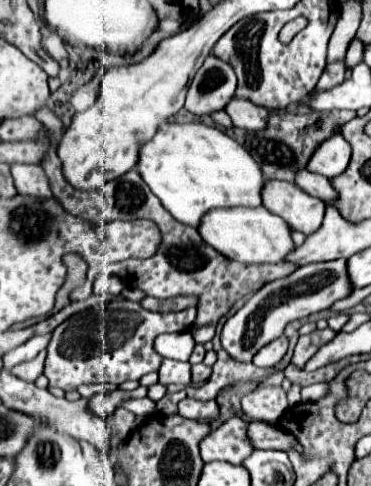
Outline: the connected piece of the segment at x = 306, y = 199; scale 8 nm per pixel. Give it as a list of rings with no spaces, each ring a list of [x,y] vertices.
[[[265,181],[261,199],[271,213],[279,215],[291,229],[305,235],[317,231],[325,213],[325,203],[301,191],[295,183]]]

